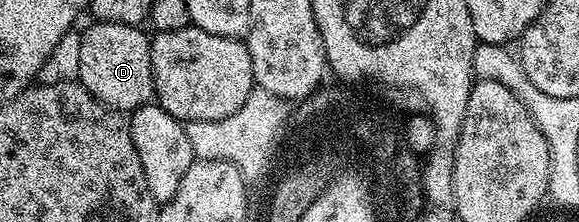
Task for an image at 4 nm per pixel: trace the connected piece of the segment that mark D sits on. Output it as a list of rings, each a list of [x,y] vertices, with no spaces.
[[[95,21],[88,29],[82,30],[81,67],[79,68],[79,84],[86,87],[92,95],[110,109],[134,111],[143,105],[152,104],[155,95],[153,83],[153,63],[151,62],[151,37],[143,34],[142,28],[108,21]]]

